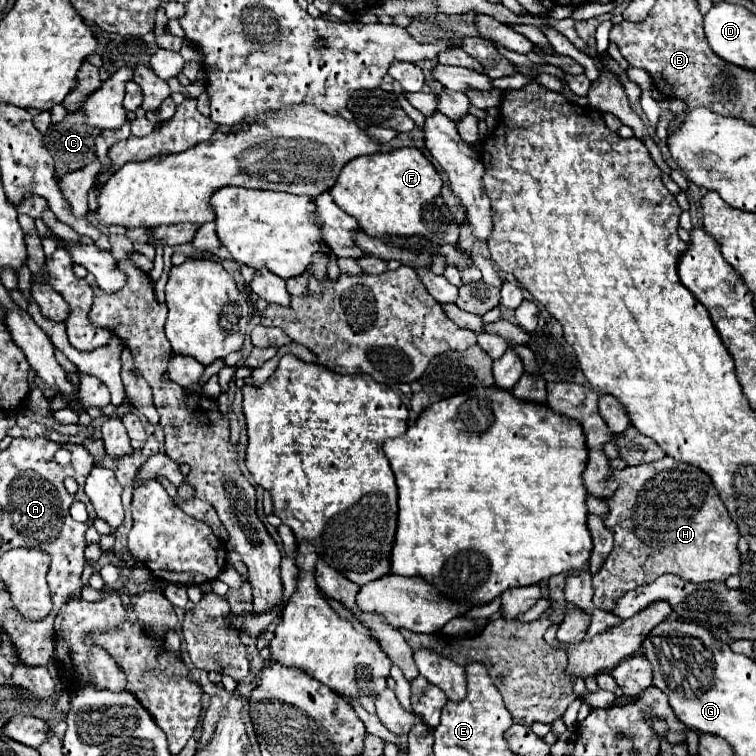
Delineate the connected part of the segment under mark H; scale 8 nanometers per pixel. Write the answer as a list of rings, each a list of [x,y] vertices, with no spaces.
[[[664,457],[654,463],[626,465],[624,469],[614,469],[610,479],[618,483],[616,491],[604,499],[606,515],[604,527],[614,535],[614,549],[602,563],[600,571],[594,575],[594,605],[604,611],[614,611],[618,597],[622,593],[636,589],[644,583],[652,583],[664,573],[674,573],[684,581],[706,583],[706,581],[726,581],[740,569],[738,553],[738,529],[732,523],[724,503],[720,501],[712,481],[698,467],[684,465],[672,457]]]

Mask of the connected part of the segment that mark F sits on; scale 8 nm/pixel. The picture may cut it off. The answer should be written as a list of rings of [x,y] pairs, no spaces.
[[[402,147],[348,161],[330,195],[370,237],[424,235],[434,243],[458,243],[458,225],[442,201],[440,189],[442,179],[424,153],[416,147]]]

